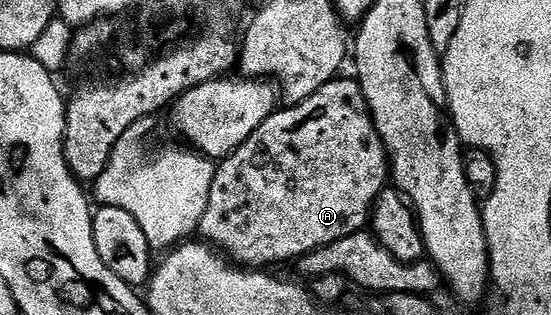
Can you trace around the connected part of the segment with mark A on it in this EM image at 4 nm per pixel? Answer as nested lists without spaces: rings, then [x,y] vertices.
[[[346,75],[339,76],[337,79],[324,83],[324,87],[320,87],[320,91],[316,91],[316,95],[312,95],[308,99],[304,99],[298,105],[291,105],[289,107],[279,108],[268,119],[264,119],[264,123],[260,127],[256,127],[256,131],[252,131],[252,135],[248,135],[248,139],[242,144],[235,153],[230,154],[229,157],[221,158],[217,162],[214,178],[212,179],[212,191],[208,195],[208,211],[204,211],[204,219],[200,226],[200,237],[203,242],[209,243],[217,252],[225,255],[235,266],[245,267],[251,271],[262,271],[267,267],[274,267],[270,265],[278,265],[281,261],[290,261],[290,263],[297,262],[298,258],[304,256],[305,253],[311,253],[317,249],[322,249],[328,243],[336,243],[336,239],[344,239],[348,235],[353,233],[363,232],[367,228],[368,222],[372,217],[372,210],[374,208],[375,201],[378,200],[378,196],[382,193],[383,189],[388,185],[388,174],[390,172],[390,163],[386,155],[386,148],[384,143],[380,139],[380,135],[376,131],[374,126],[374,120],[370,117],[370,108],[366,102],[366,97],[362,94],[362,86],[358,84],[357,80],[346,78]]]

